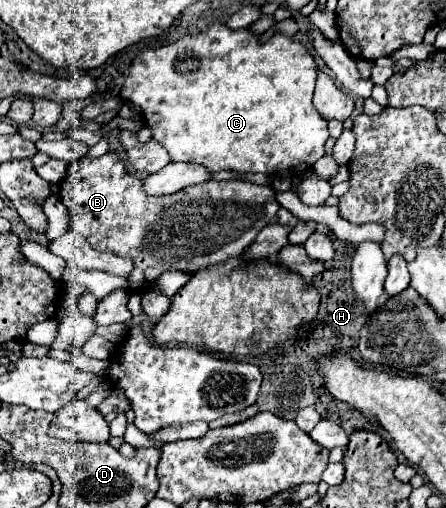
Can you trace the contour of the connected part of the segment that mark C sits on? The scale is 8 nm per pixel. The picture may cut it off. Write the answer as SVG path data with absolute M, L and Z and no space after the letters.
M214 22L206 30L202 30L196 36L184 36L172 44L158 46L158 48L146 48L142 50L130 64L130 72L124 80L124 86L120 90L120 96L124 100L130 100L142 110L142 116L146 120L146 126L152 130L152 138L160 142L172 160L176 162L194 162L206 166L210 172L220 172L220 170L234 170L234 172L262 172L270 176L286 174L286 176L300 176L306 170L314 166L318 158L324 156L324 144L328 140L328 128L326 120L318 114L318 110L312 104L312 92L316 86L316 74L318 74L318 64L314 56L306 50L304 44L300 44L294 38L288 38L284 34L272 34L266 42L260 42L260 34L254 34L250 28L240 28L232 30L226 24Z

